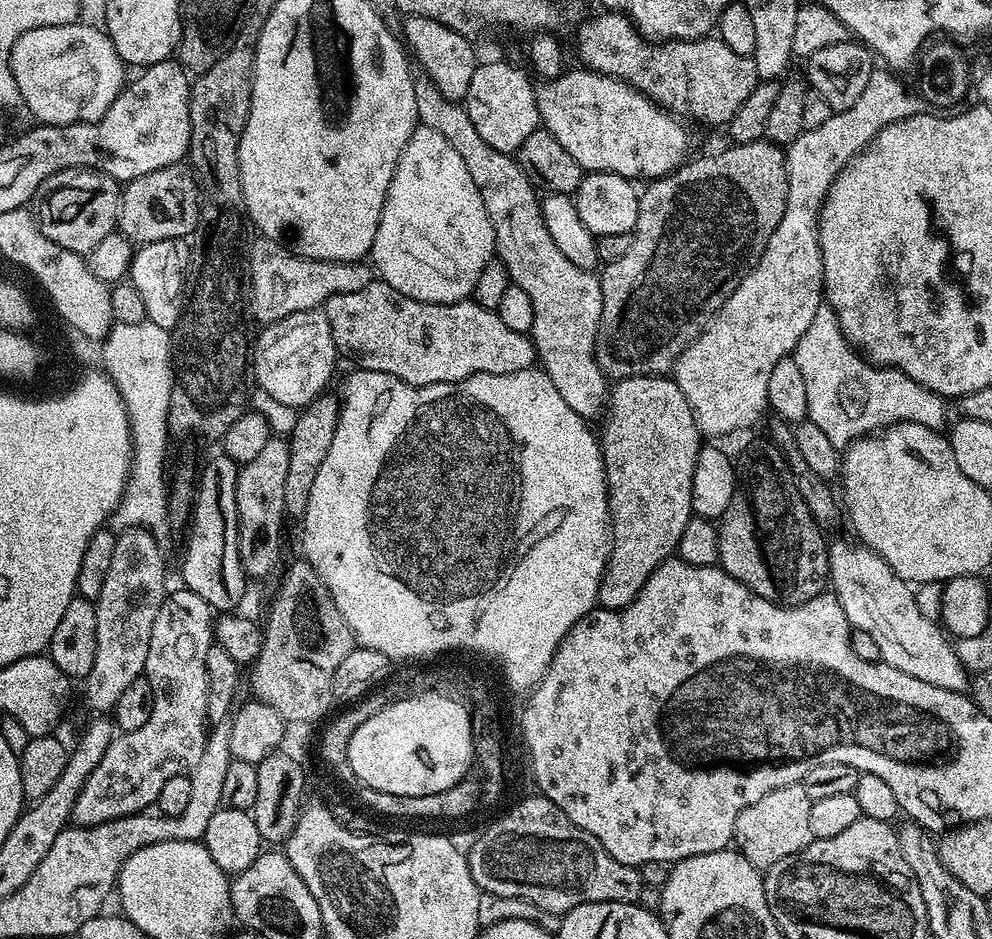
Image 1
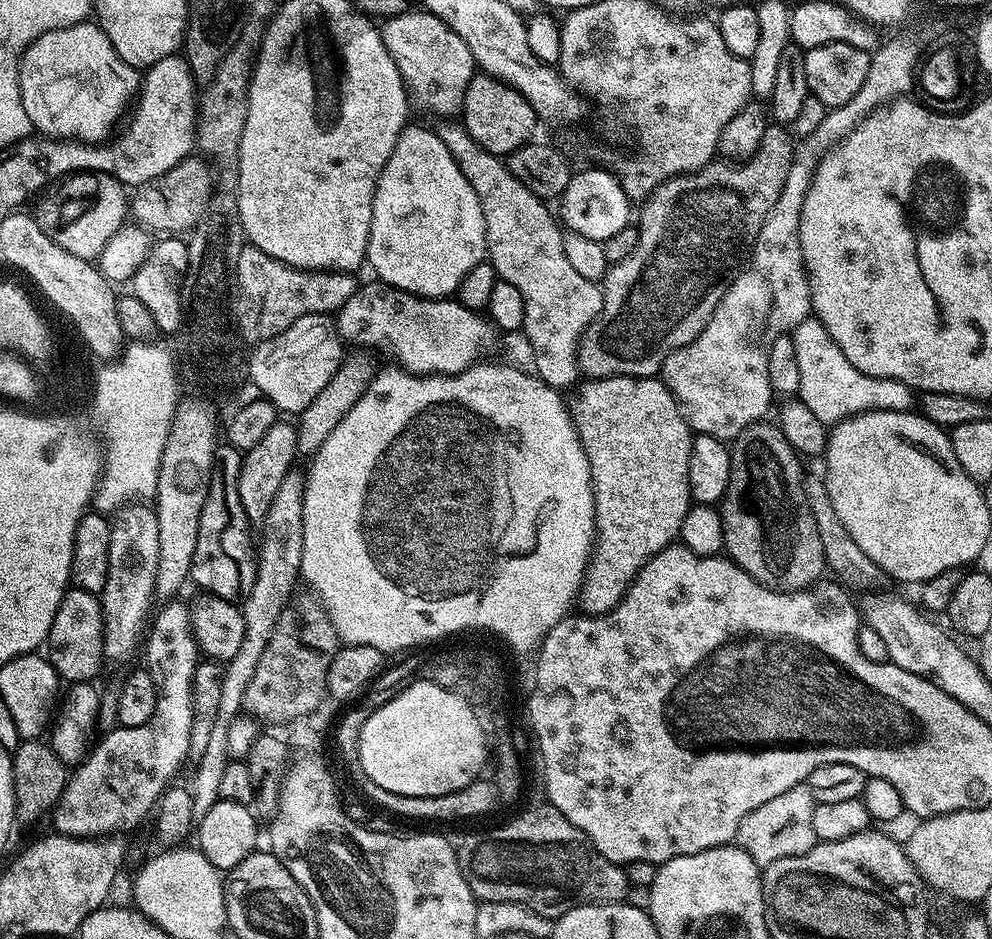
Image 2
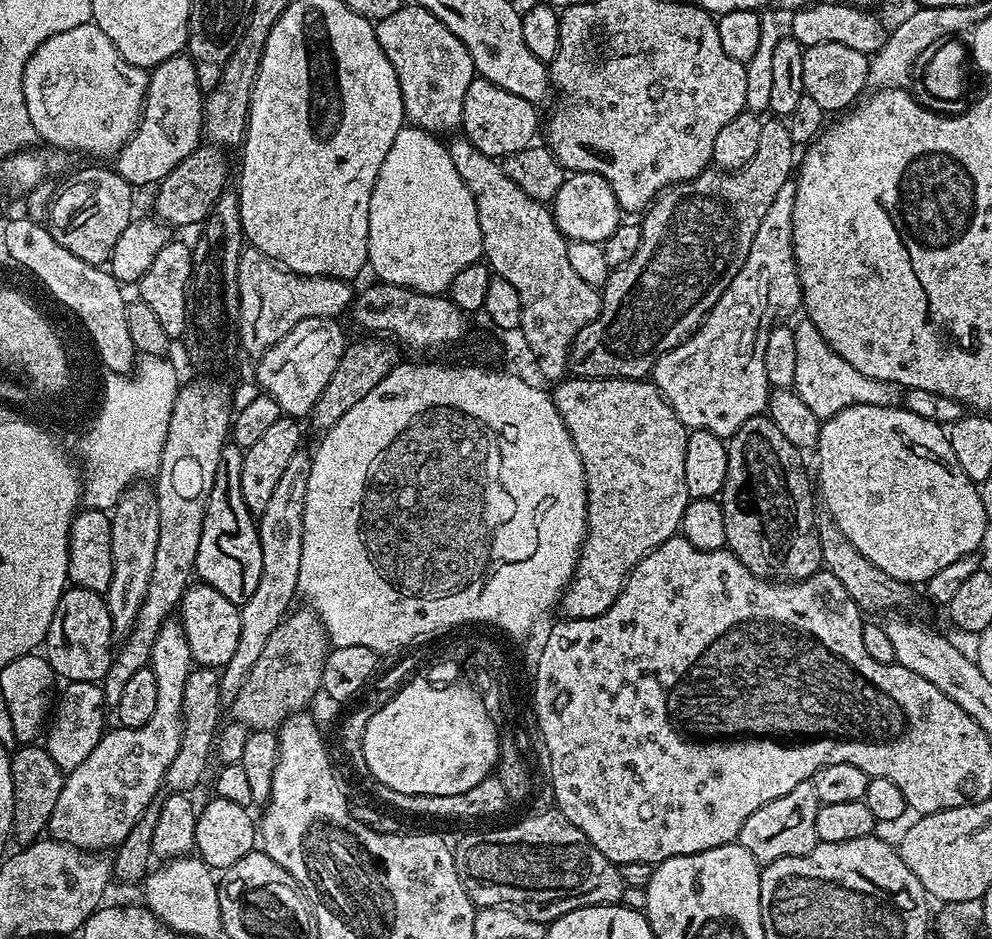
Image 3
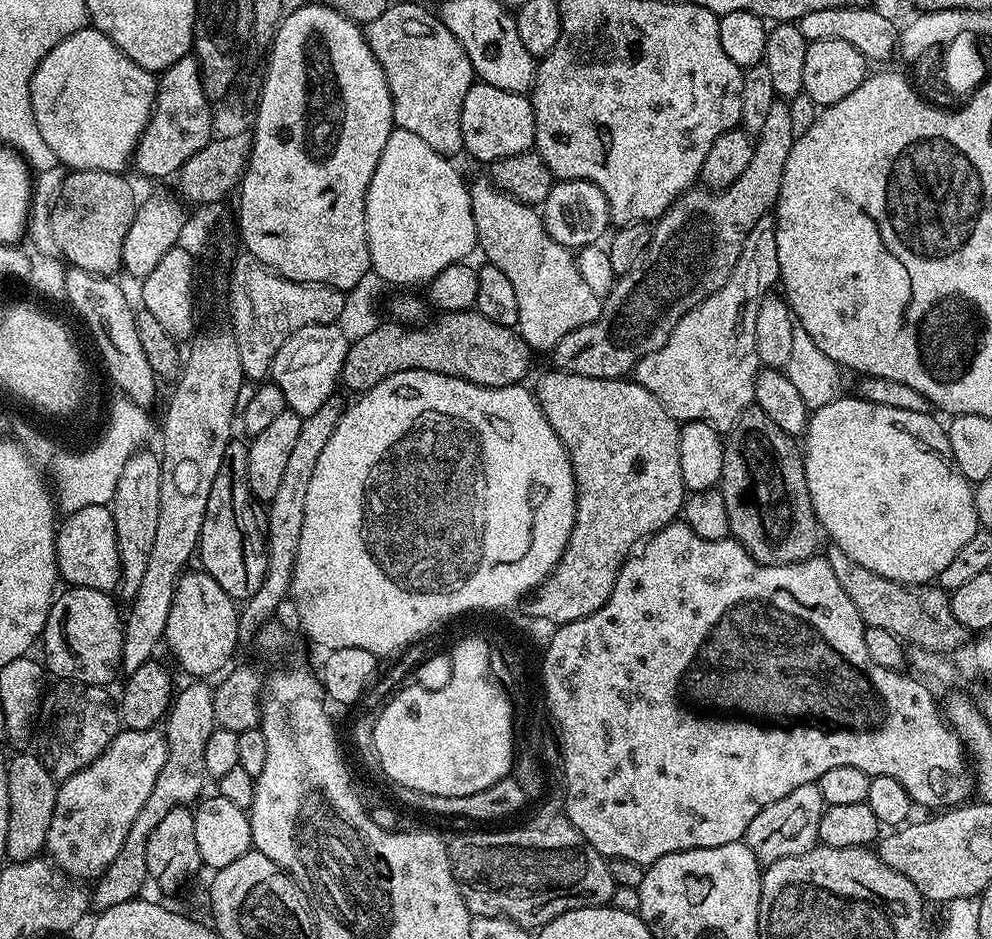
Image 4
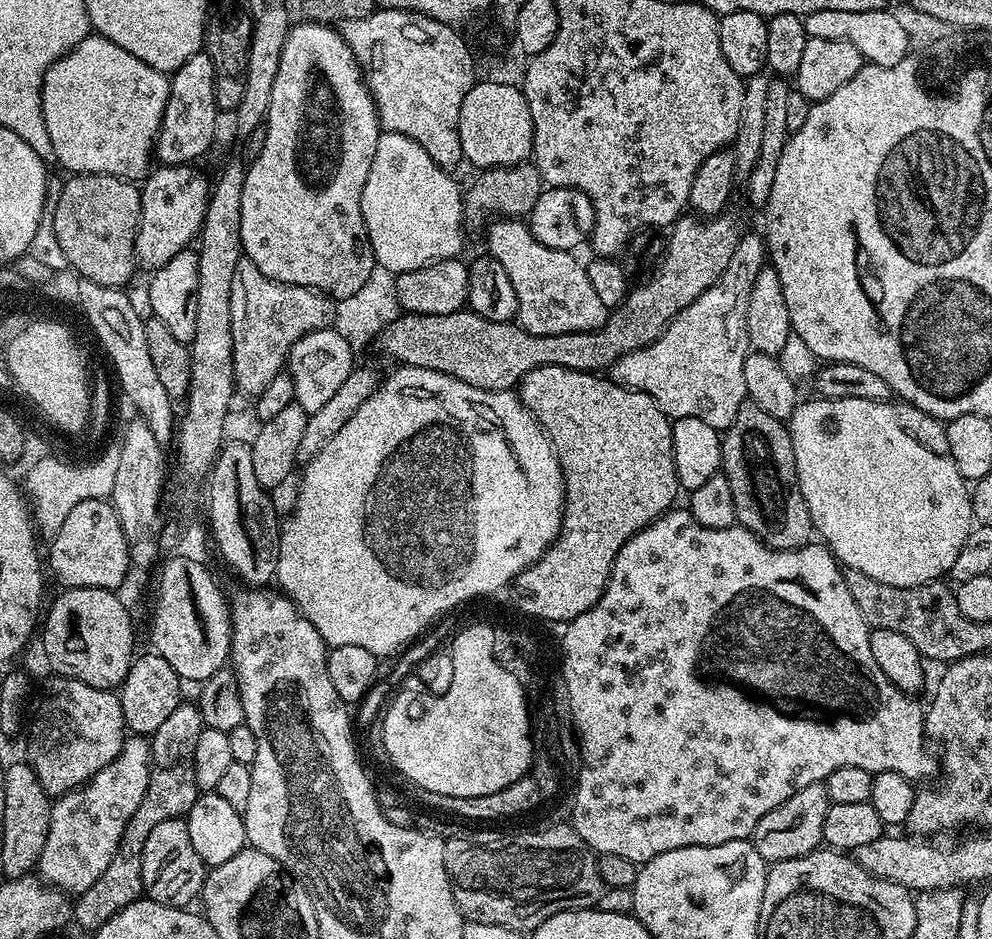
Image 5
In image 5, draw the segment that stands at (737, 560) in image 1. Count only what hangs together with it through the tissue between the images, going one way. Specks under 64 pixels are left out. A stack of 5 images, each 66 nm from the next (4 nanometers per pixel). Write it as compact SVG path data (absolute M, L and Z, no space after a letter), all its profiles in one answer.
M745 402L738 410L738 414L734 414L732 425L723 429L720 459L722 474L730 482L730 494L734 494L736 524L739 527L750 530L767 548L795 550L803 548L813 539L814 529L810 510L806 510L806 502L802 498L802 490L798 486L796 467L794 466L794 446L785 421L766 414L766 410L762 410L762 406Z

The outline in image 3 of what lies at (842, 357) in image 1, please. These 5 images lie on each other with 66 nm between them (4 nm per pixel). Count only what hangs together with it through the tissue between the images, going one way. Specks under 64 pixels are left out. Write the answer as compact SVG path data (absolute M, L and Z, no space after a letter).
M807 318L801 319L800 325L795 325L794 351L795 369L792 388L798 394L798 398L802 398L802 402L806 402L806 406L810 406L810 410L814 410L814 414L822 422L842 410L859 404L890 408L897 403L897 385L888 384L884 380L866 378L866 374L854 370L854 366L850 366L846 358L839 356L828 345L826 338L818 334L816 327Z

